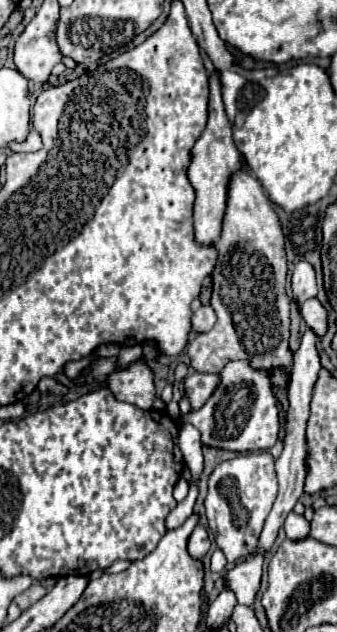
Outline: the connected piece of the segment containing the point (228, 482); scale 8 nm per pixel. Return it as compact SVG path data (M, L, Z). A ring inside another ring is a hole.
M266 451L238 455L220 463L208 477L208 495L204 499L206 519L216 547L226 555L228 563L246 557L254 551L262 531L262 523L274 505L278 495L278 479L274 469L274 457Z

